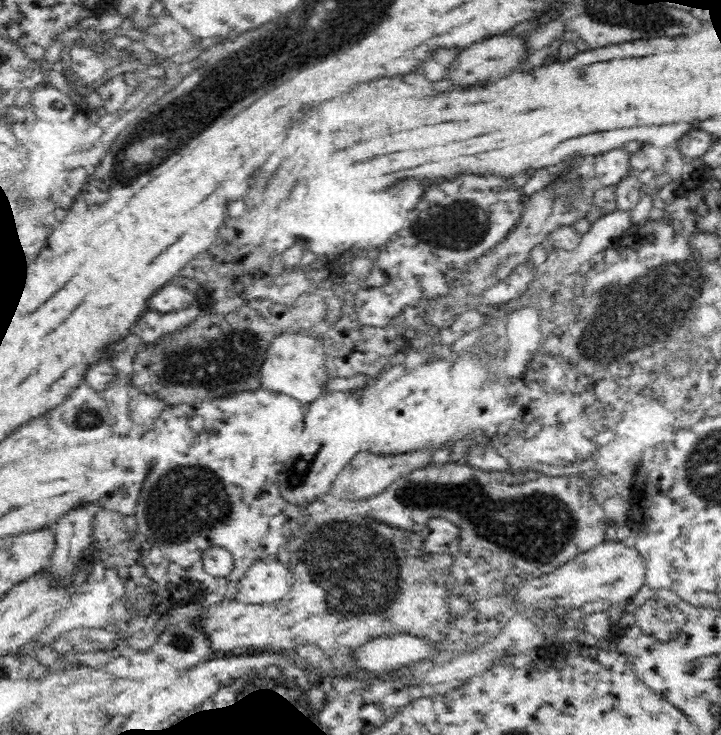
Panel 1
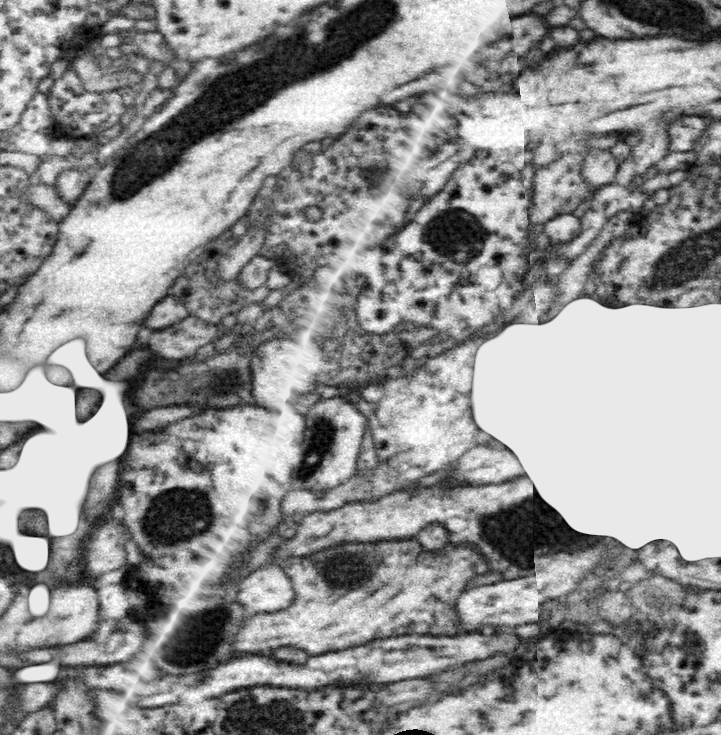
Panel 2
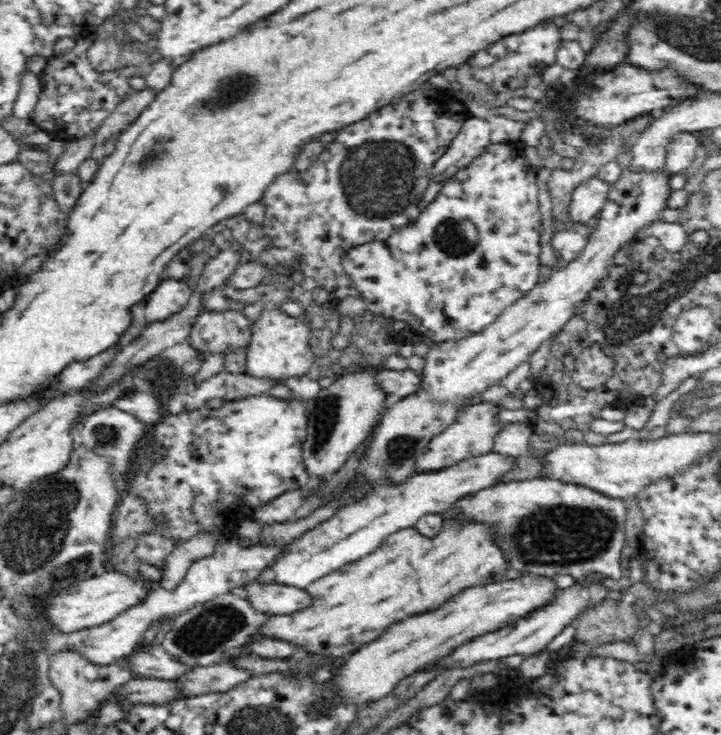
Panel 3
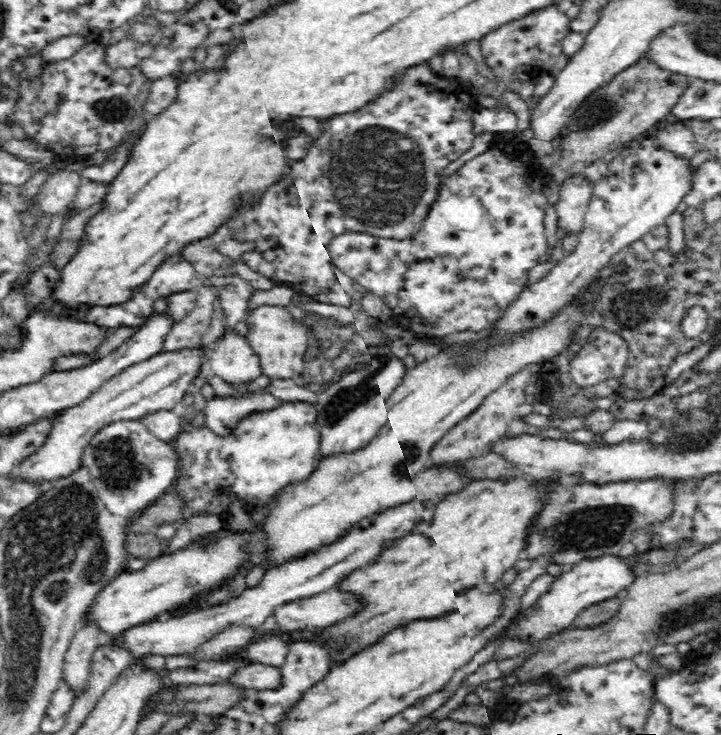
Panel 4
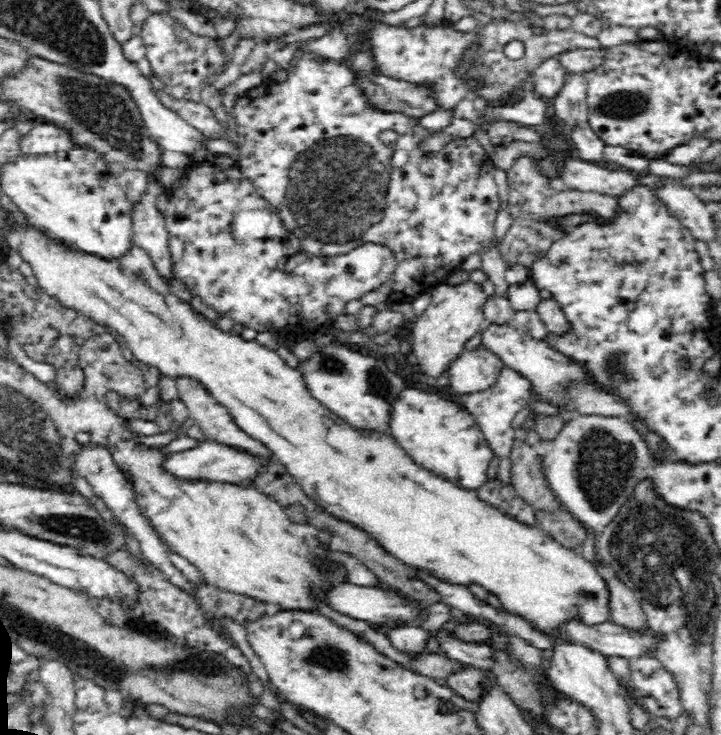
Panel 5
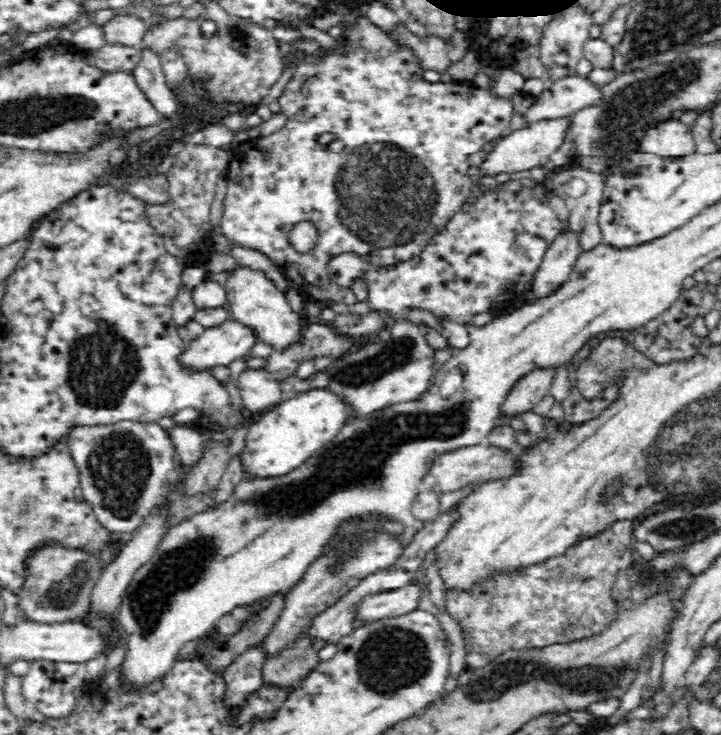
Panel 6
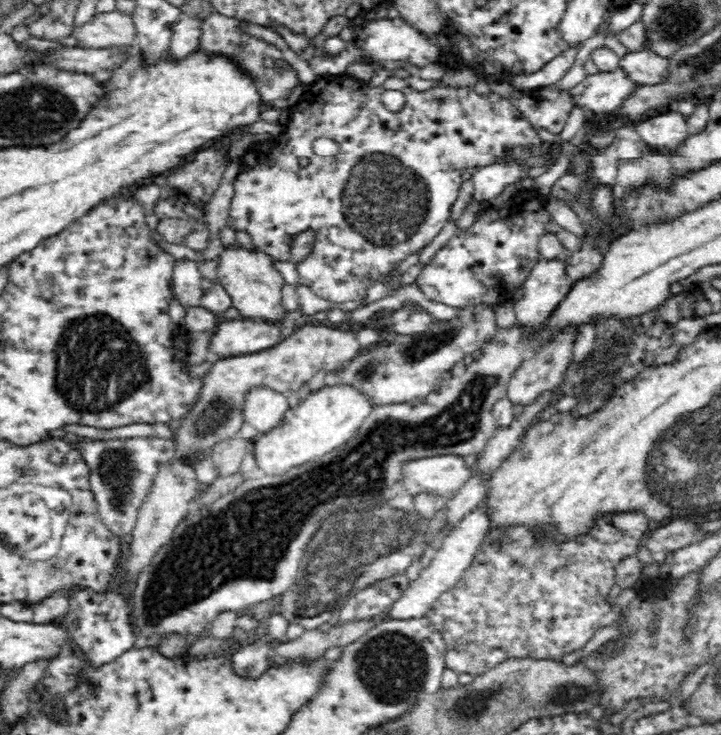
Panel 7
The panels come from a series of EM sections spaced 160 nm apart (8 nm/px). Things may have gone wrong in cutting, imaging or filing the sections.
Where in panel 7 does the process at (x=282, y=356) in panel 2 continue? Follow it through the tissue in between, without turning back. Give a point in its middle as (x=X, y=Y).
(x=255, y=288)

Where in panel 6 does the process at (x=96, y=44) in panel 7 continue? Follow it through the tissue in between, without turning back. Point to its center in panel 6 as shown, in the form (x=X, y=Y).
(x=127, y=30)

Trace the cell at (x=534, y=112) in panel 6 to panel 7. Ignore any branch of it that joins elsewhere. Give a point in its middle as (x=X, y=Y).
(x=600, y=92)

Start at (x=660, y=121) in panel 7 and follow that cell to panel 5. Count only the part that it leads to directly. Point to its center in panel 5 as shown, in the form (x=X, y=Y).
(x=46, y=139)

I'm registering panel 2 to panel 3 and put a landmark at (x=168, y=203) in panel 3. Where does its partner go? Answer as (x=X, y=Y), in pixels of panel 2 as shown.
(x=166, y=218)

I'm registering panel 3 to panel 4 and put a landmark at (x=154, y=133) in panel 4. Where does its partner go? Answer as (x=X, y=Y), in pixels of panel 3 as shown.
(x=151, y=125)

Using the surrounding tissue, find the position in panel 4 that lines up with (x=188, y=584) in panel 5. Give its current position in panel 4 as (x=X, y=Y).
(x=529, y=576)

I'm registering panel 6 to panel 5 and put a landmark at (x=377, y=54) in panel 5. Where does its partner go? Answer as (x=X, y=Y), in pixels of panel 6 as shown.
(x=343, y=54)

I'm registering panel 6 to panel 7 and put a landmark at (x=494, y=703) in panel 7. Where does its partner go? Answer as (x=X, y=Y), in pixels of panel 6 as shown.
(x=494, y=703)

